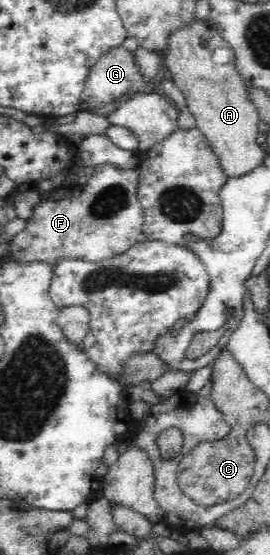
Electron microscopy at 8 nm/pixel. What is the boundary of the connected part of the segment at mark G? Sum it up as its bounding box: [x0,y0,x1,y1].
[80,45,159,112]

